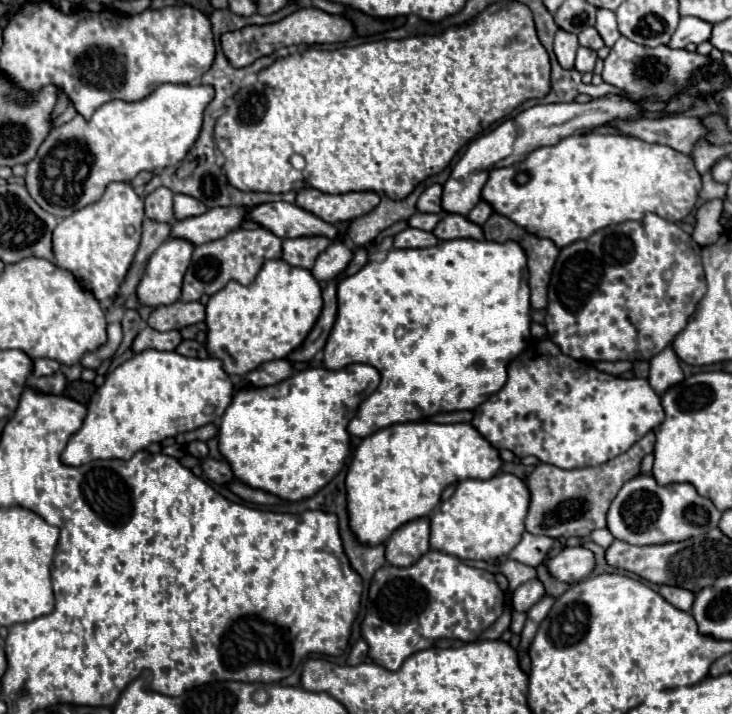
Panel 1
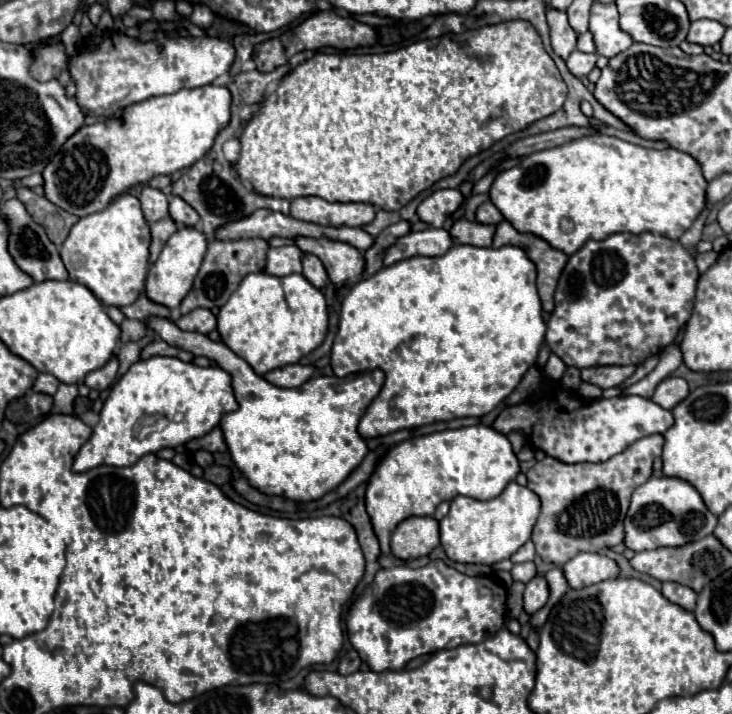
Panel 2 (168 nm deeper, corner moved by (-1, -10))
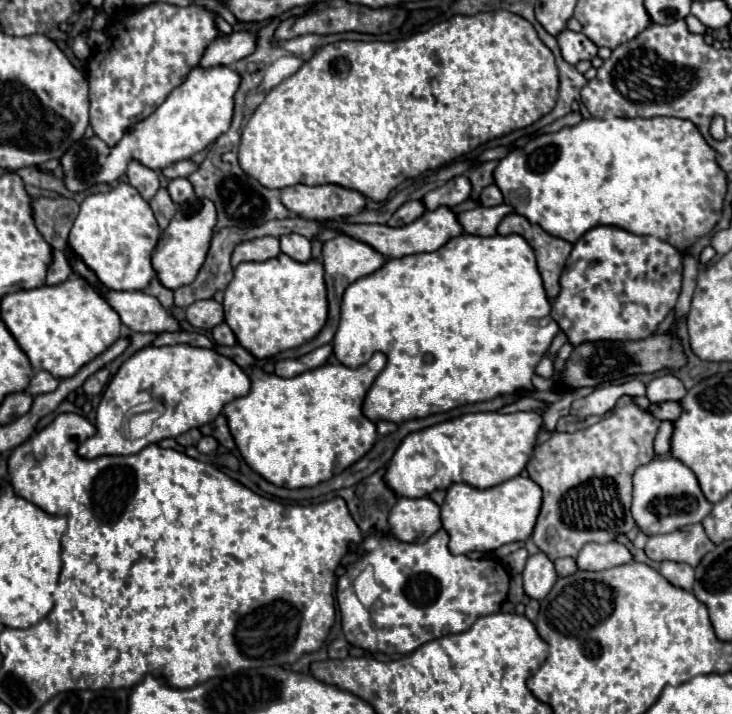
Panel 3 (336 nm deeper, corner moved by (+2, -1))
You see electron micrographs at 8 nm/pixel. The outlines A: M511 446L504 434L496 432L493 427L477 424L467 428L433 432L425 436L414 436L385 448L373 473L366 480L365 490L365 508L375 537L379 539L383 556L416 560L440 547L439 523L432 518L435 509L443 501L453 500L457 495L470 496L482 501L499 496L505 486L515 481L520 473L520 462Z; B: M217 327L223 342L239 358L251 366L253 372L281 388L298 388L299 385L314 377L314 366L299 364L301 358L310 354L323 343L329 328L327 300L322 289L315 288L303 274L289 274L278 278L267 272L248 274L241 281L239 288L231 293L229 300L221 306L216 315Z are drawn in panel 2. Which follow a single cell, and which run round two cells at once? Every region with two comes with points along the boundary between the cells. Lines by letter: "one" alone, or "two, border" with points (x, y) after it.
A: two, border (431, 517), (428, 515), (413, 515), (403, 519), (390, 535), (390, 555)
B: two, border (298, 363), (287, 363), (271, 369), (261, 376)

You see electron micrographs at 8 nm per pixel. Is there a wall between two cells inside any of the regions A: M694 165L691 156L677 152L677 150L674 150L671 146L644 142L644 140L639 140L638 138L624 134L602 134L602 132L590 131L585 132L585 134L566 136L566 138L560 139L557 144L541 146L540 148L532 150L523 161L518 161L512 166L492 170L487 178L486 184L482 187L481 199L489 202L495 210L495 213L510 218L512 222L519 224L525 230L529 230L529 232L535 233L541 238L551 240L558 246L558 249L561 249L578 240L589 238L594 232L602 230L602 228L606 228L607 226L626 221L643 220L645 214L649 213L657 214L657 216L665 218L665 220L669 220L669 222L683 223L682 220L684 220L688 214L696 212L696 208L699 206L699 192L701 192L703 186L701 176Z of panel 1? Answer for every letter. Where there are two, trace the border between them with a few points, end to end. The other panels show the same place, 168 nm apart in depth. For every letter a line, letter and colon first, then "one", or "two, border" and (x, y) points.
A: one

